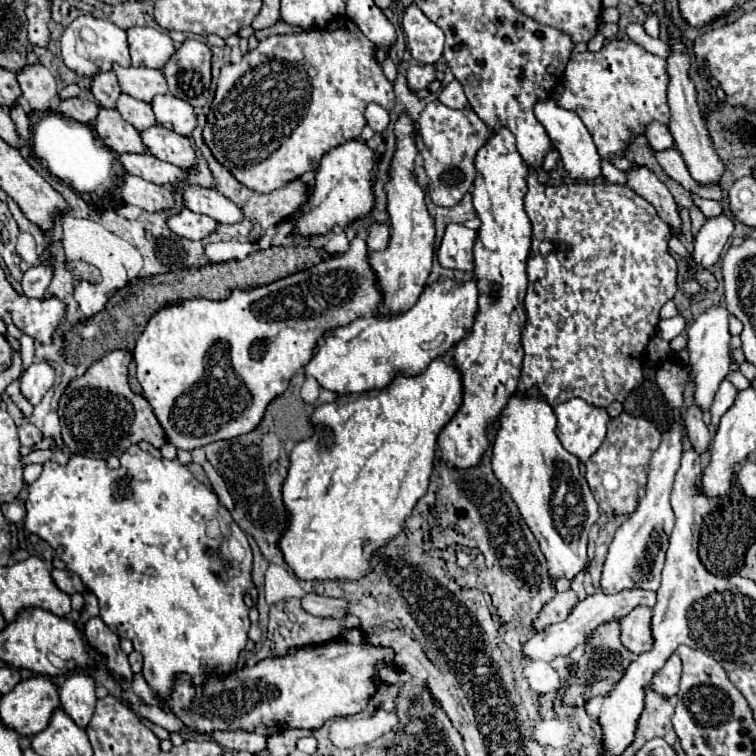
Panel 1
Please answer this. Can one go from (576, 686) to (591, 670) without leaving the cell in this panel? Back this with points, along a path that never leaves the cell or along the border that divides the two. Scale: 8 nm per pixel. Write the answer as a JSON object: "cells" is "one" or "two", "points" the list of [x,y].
{"cells":"one","points":[[583,679]]}

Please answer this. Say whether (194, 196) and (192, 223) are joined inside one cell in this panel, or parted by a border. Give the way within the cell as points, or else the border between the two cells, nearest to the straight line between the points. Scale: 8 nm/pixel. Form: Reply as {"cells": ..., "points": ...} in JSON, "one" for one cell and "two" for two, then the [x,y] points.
{"cells":"two","points":[[185,207],[191,210],[191,212],[210,216],[218,222],[219,226]]}

